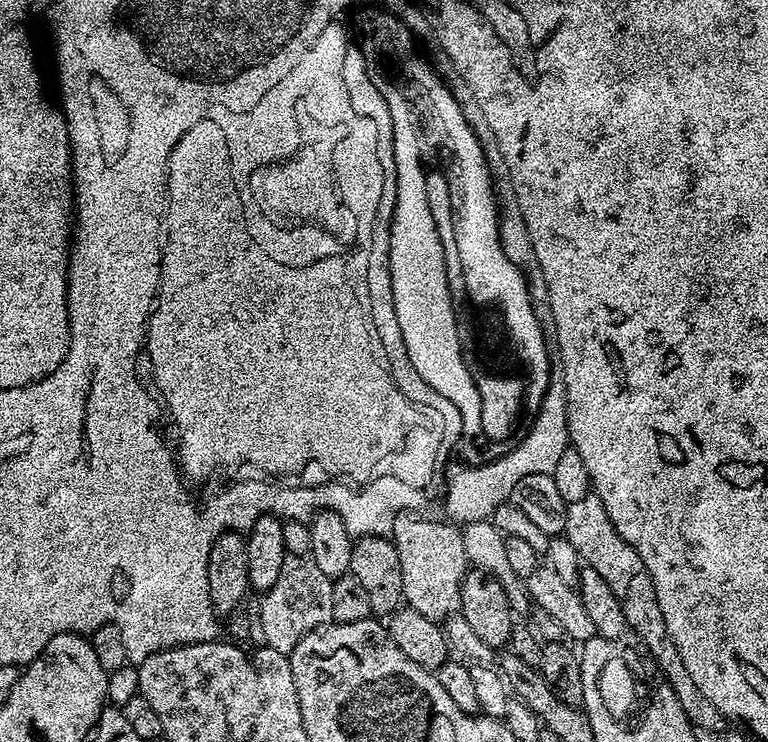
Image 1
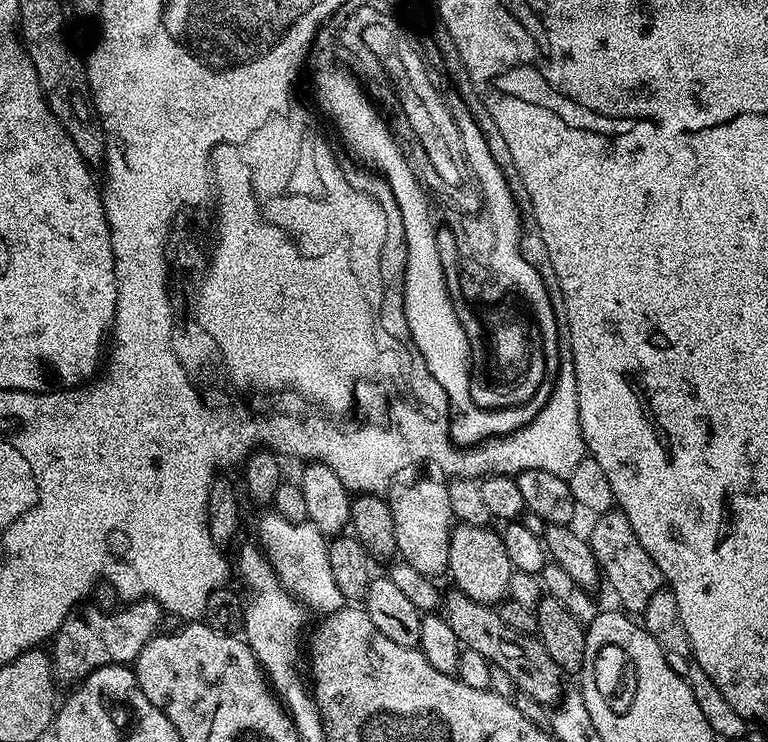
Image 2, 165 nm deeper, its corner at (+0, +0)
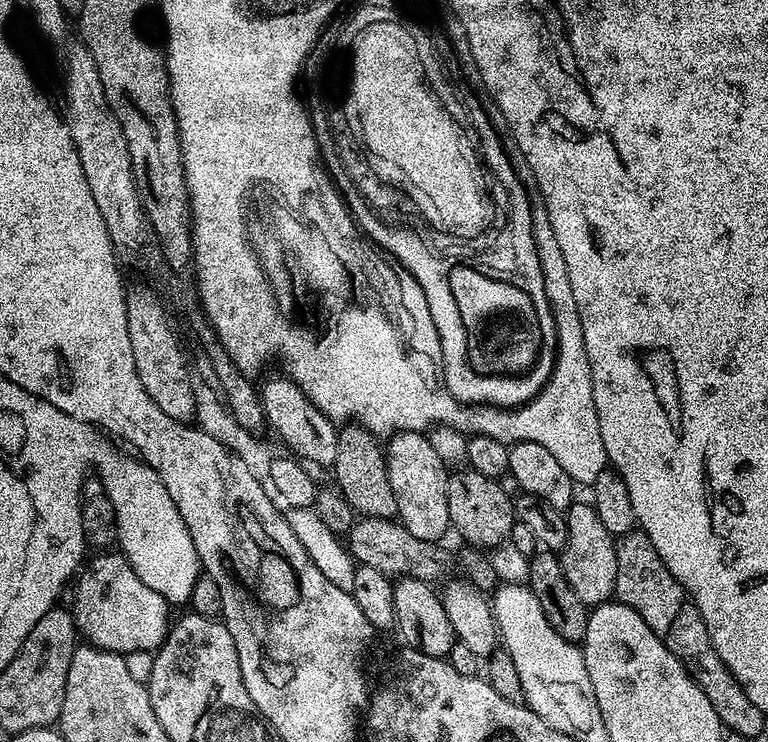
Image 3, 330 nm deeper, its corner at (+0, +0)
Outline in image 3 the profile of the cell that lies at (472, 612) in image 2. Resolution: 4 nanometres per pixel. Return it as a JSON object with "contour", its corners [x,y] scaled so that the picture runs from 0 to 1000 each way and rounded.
{"contour":[[[480,695],[465,699],[451,718],[451,737],[458,755],[465,761],[487,764],[507,779],[538,776],[546,782],[568,784],[577,774],[578,765],[589,765],[591,760],[590,745],[583,745],[581,740],[572,739],[573,736],[560,728],[539,725],[539,720],[534,720],[534,714],[529,714],[525,706],[516,701]]]}

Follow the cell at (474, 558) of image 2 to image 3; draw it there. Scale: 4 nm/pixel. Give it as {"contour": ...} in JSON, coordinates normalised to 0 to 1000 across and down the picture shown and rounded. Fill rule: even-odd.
{"contour":[[[608,628],[590,635],[583,644],[583,681],[586,708],[600,722],[605,735],[639,741],[660,729],[667,710],[673,706],[668,670],[655,658],[651,647],[633,644]],[[600,635],[600,636],[599,636]]]}

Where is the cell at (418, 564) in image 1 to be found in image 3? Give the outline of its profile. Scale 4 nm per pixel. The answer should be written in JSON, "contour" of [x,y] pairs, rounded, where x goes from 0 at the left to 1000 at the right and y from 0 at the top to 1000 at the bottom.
{"contour":[[[518,582],[504,594],[503,619],[505,643],[513,660],[513,677],[518,677],[516,694],[539,725],[564,730],[586,712],[586,682],[583,681],[585,632],[570,617],[570,606],[560,601],[556,586],[548,582]]]}

